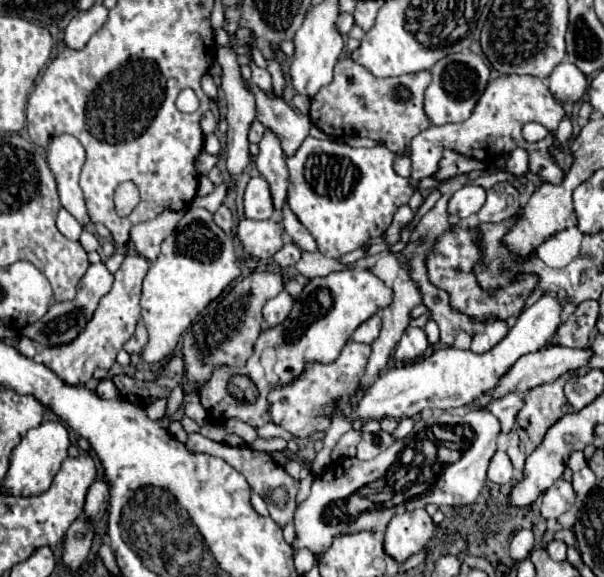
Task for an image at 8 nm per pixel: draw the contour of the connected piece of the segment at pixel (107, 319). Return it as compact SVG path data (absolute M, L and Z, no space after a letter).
M140 254L126 256L120 270L114 274L116 280L114 280L112 290L106 296L102 296L94 316L88 320L84 330L72 342L68 342L64 346L42 348L34 356L34 360L48 366L62 382L68 382L70 386L84 386L92 378L92 372L96 368L108 370L114 364L118 350L132 336L136 322L140 318L140 304L138 302L140 302L142 280L144 280L148 268L150 268L150 262L144 256L140 256Z

